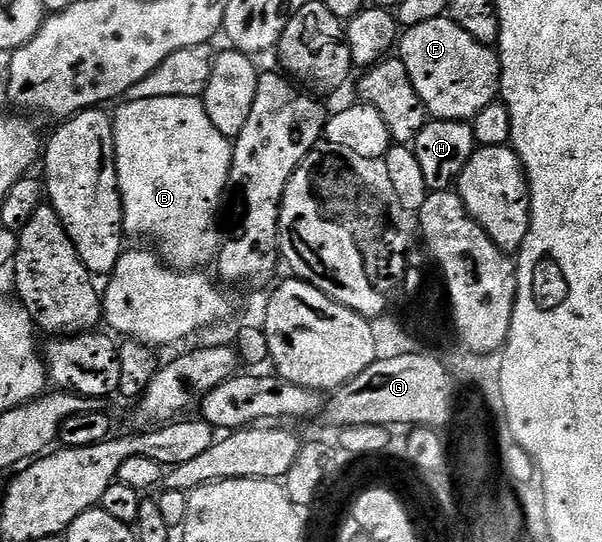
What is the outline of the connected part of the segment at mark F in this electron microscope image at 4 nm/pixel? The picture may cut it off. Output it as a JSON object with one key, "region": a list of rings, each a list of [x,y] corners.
{"region":[[[451,17],[435,18],[426,24],[407,27],[406,36],[398,42],[398,57],[406,64],[406,72],[410,72],[410,80],[424,101],[433,119],[445,122],[463,122],[476,117],[486,104],[497,101],[500,88],[500,55],[493,47],[484,46],[470,32],[453,22]]]}

